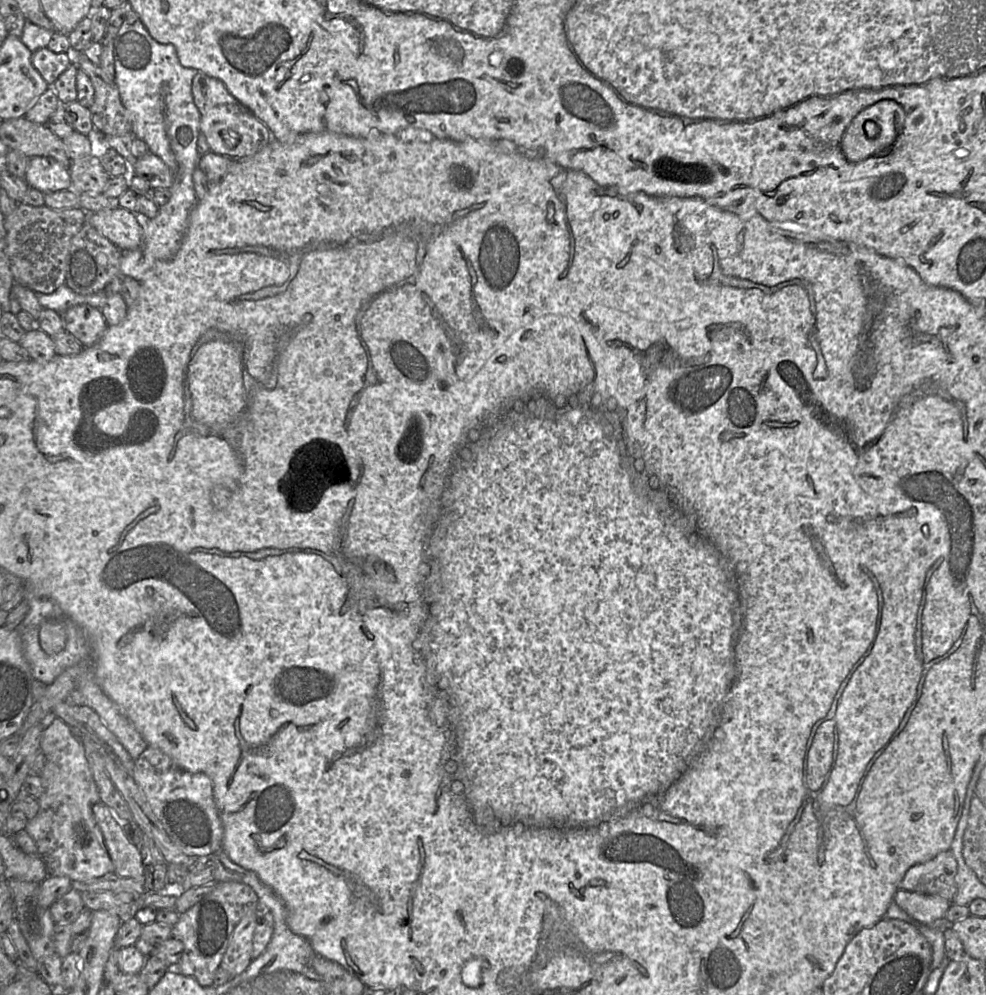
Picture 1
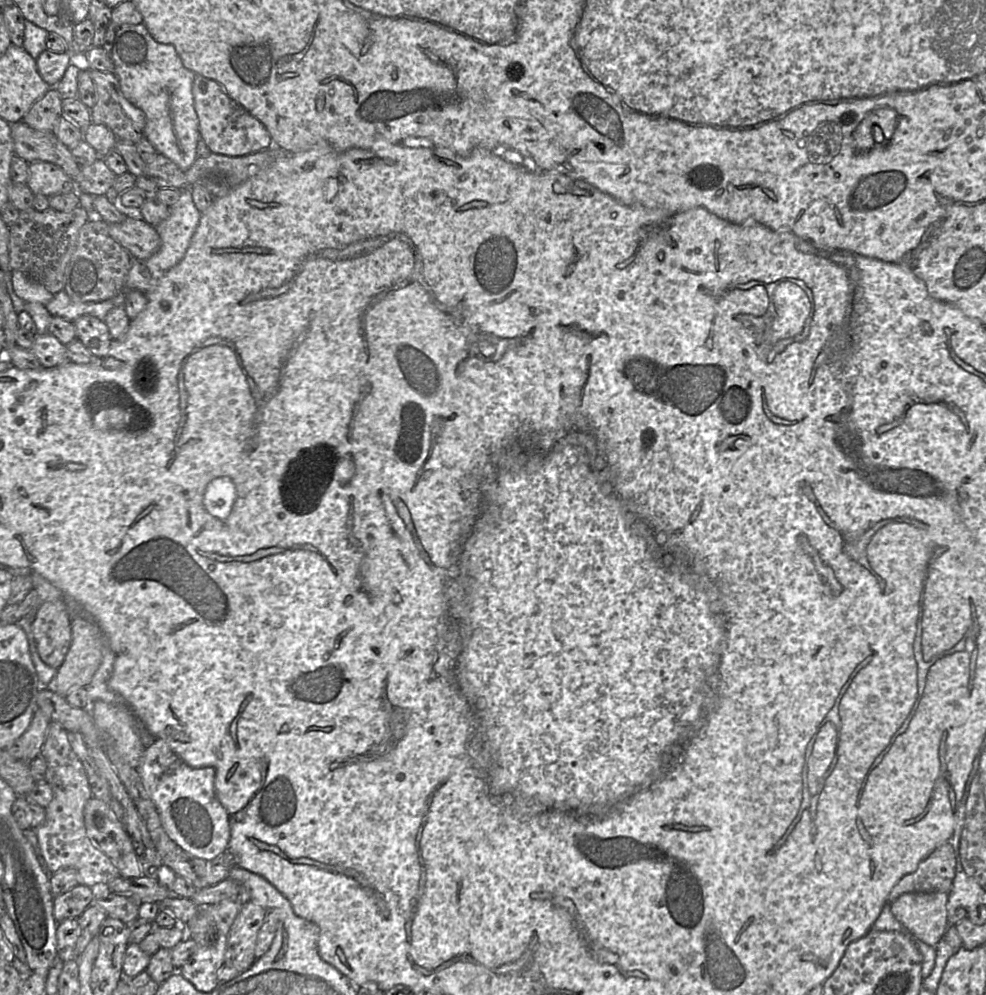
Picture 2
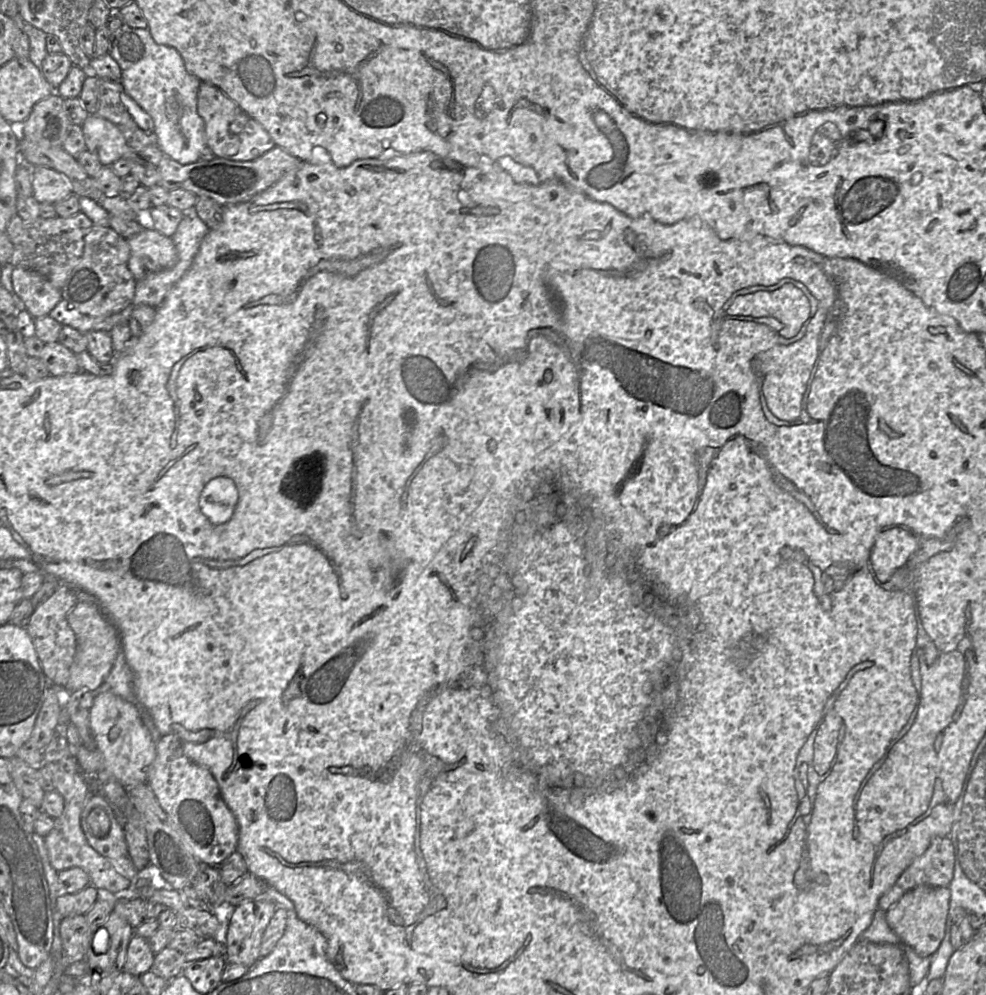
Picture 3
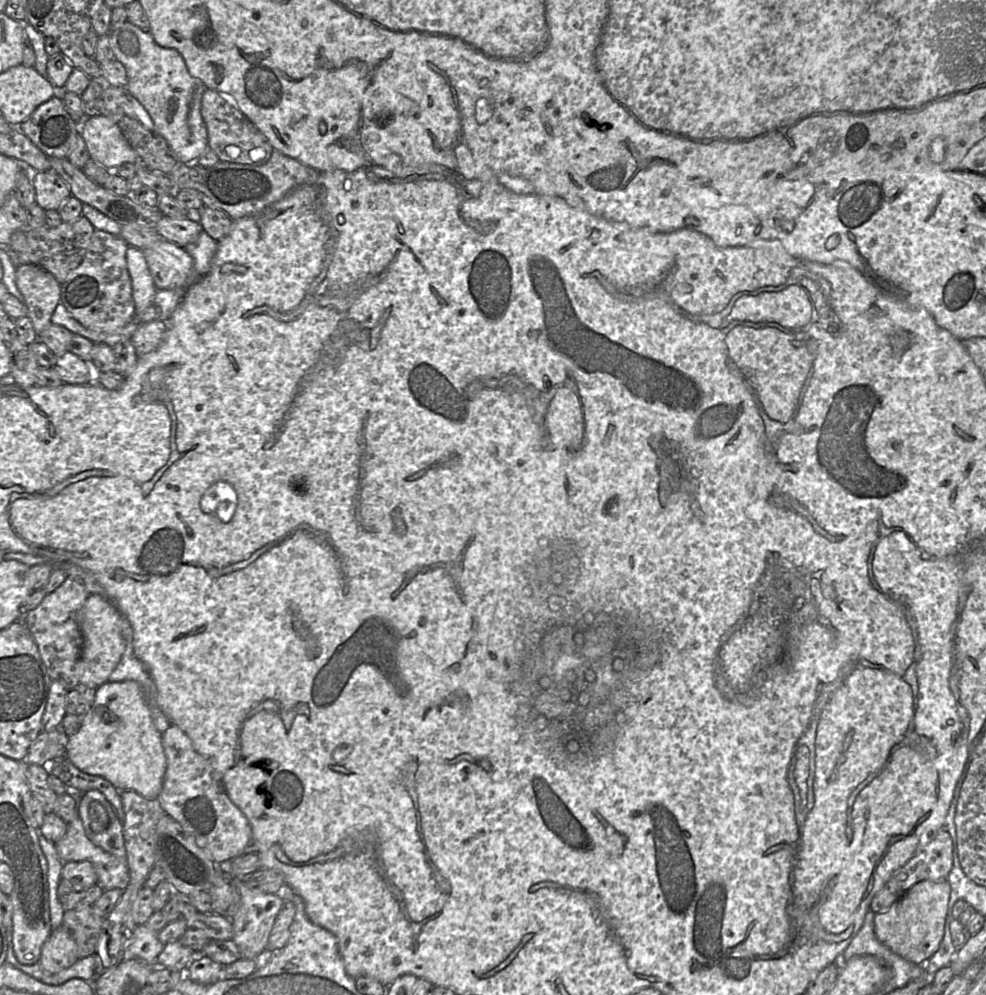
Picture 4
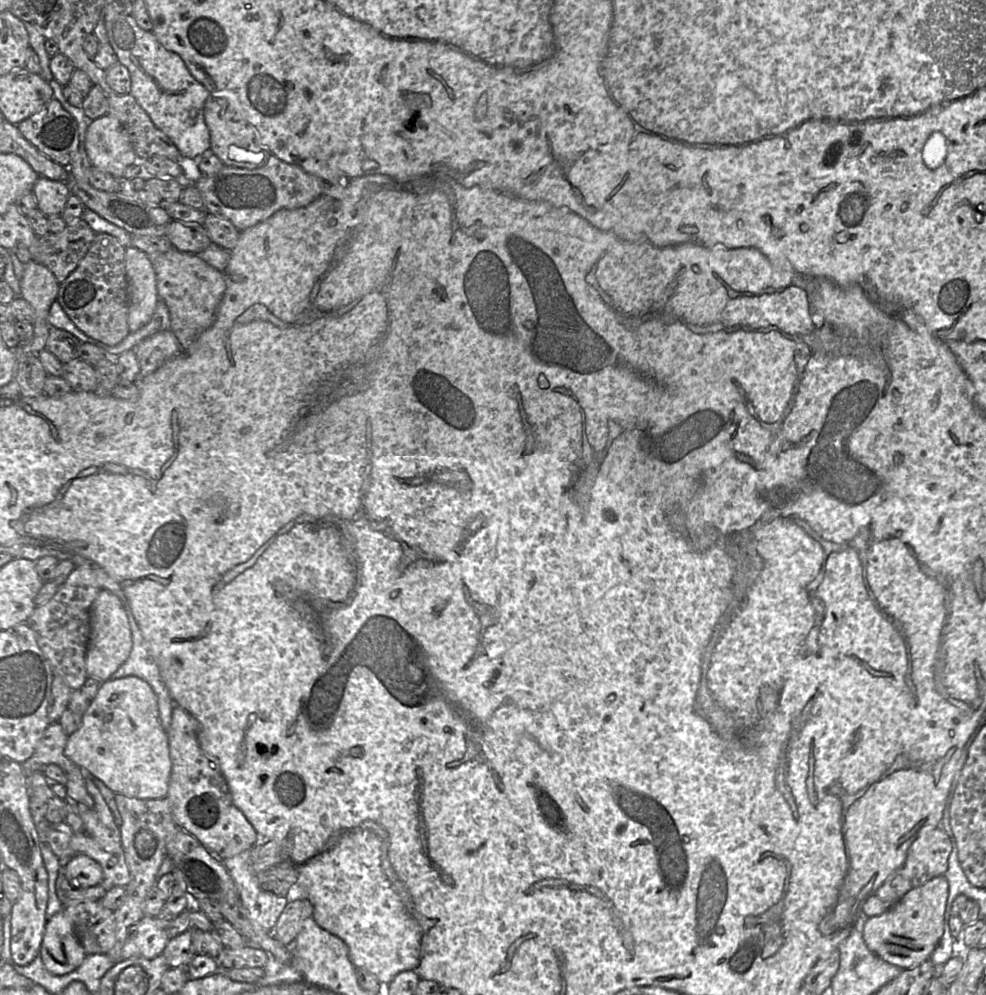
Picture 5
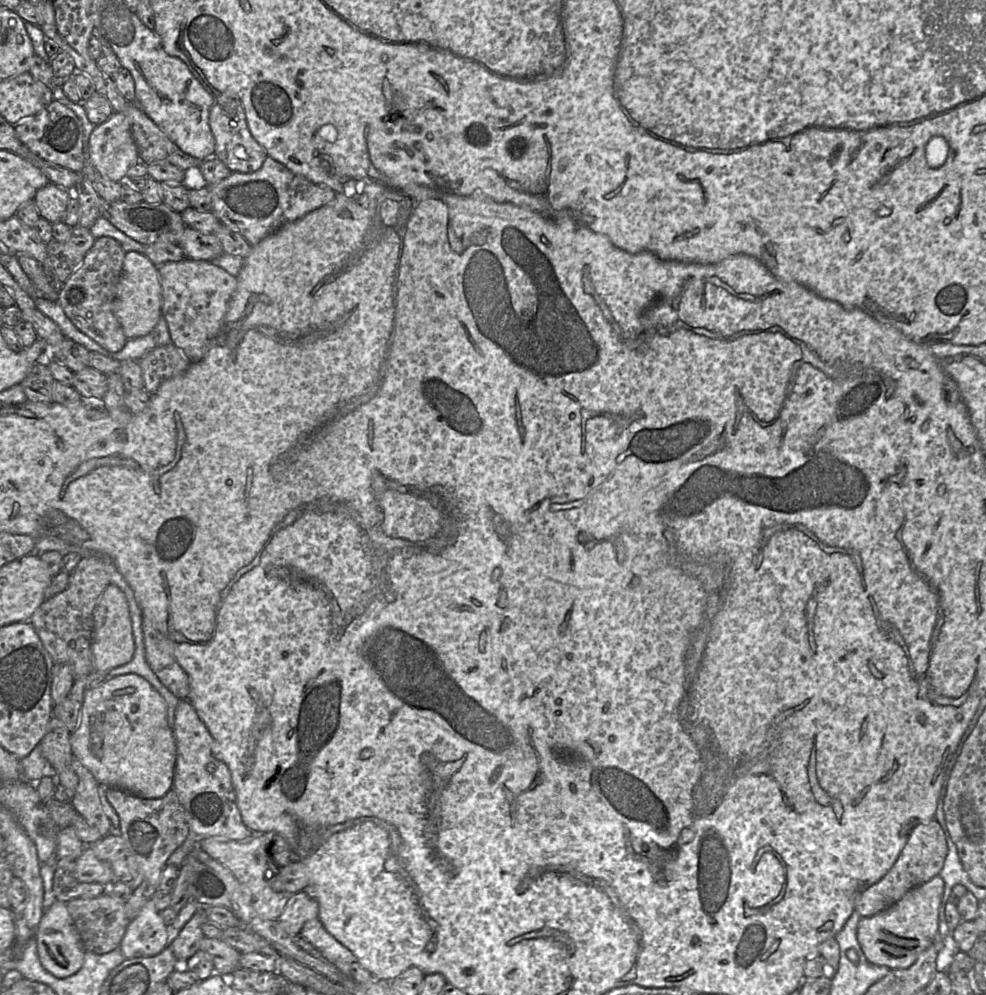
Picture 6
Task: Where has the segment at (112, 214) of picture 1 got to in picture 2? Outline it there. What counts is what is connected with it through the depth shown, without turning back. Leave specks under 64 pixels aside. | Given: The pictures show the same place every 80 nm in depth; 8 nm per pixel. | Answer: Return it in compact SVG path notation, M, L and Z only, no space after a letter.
M127 216L123 222L108 223L110 236L133 258L145 260L158 251L161 239L155 227L143 219Z

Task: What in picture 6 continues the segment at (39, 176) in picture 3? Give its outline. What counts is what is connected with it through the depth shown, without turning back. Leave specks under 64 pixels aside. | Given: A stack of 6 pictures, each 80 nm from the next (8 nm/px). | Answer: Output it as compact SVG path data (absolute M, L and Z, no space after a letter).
M51 182L40 188L34 197L40 216L50 223L63 221L71 194Z

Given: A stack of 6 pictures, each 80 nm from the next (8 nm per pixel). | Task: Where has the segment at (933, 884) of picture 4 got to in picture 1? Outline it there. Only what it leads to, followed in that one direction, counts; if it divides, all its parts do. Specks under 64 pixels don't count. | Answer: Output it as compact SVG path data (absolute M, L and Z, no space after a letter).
M899 889L893 901L909 916L929 927L945 929L948 925L945 915L951 901L938 896Z

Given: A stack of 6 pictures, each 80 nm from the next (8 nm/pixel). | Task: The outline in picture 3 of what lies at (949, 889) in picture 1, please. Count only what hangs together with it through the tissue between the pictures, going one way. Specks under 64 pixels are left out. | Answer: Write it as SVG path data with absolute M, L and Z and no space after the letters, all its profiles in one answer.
M949 836L935 838L927 850L899 876L878 901L878 909L887 911L908 891L918 886L948 887L954 874L955 853Z

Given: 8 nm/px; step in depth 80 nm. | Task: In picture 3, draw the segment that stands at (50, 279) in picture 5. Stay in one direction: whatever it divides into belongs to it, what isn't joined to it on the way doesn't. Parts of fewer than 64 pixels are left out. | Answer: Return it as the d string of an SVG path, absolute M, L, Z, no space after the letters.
M14 267L11 278L16 294L34 319L49 315L62 299L61 289L37 271Z

